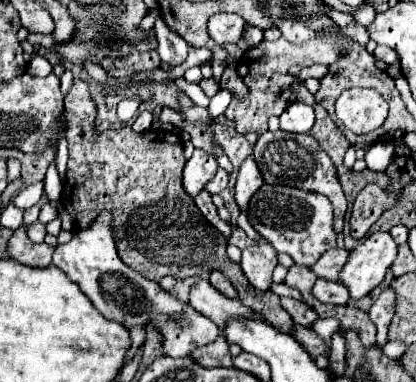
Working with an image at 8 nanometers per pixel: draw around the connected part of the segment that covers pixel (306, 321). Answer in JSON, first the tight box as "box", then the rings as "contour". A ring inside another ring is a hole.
{"box":[280,298,318,326],"contour":[[[280,298],[280,304],[284,306],[284,310],[292,316],[292,320],[296,322],[296,324],[302,324],[302,326],[310,326],[316,318],[318,318],[318,314],[314,312],[314,308],[310,308],[308,304],[304,304],[304,302],[300,302],[300,300],[294,300],[294,298]]]}

